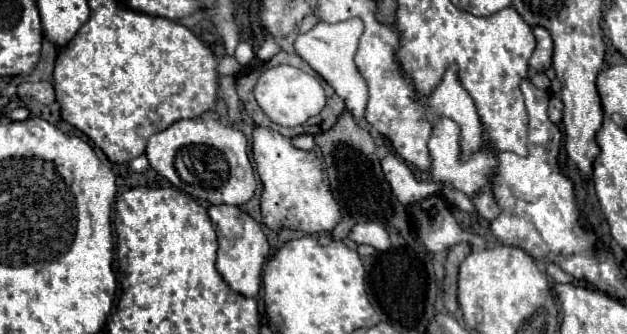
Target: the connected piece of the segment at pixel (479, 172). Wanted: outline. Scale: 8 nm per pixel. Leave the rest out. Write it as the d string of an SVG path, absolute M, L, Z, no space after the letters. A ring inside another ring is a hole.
M442 119L436 123L436 129L430 137L430 143L428 143L428 149L430 149L430 155L432 155L432 179L434 181L440 181L440 183L446 183L448 187L454 187L454 189L460 189L464 191L468 197L474 197L490 179L494 167L496 167L496 159L492 155L488 155L486 151L480 151L476 155L472 155L468 161L458 161L458 155L460 155L460 149L458 149L458 125L448 121L448 119Z

